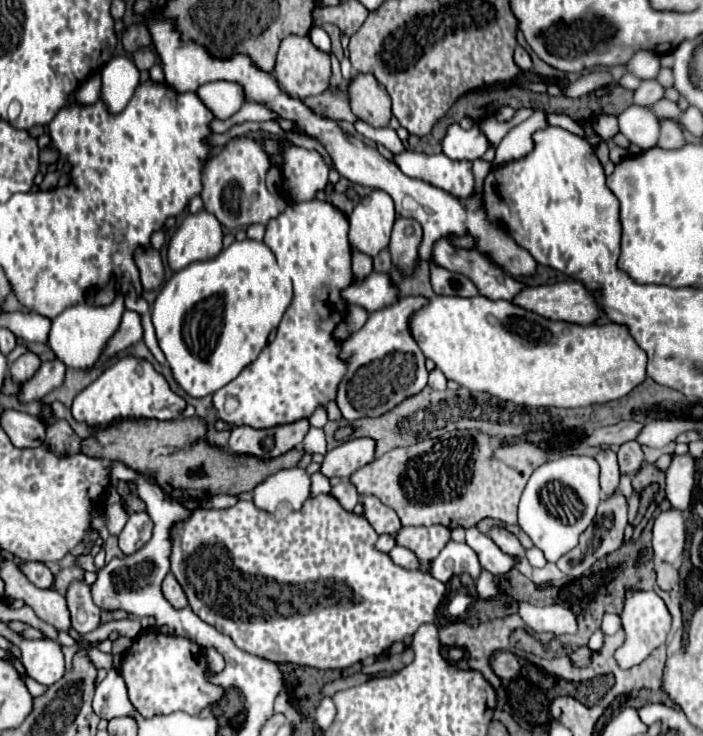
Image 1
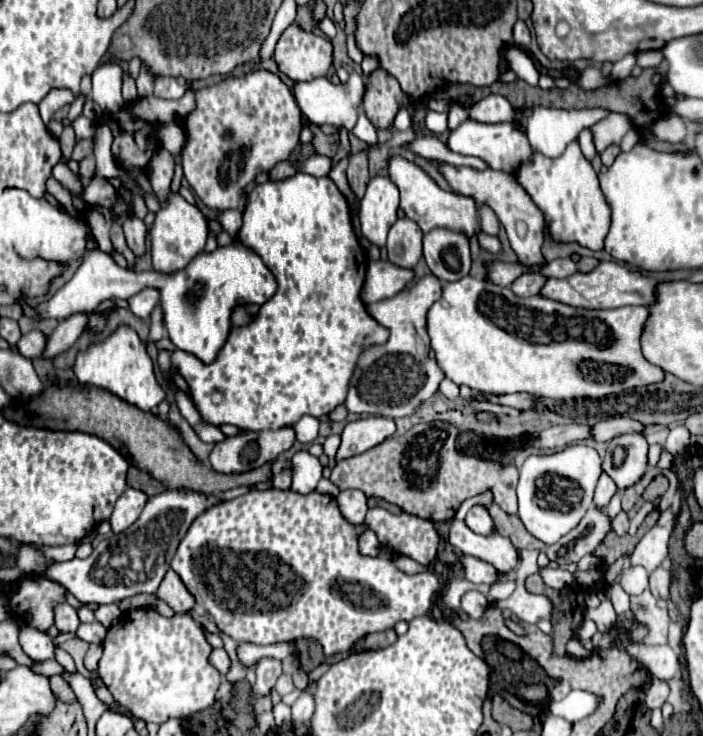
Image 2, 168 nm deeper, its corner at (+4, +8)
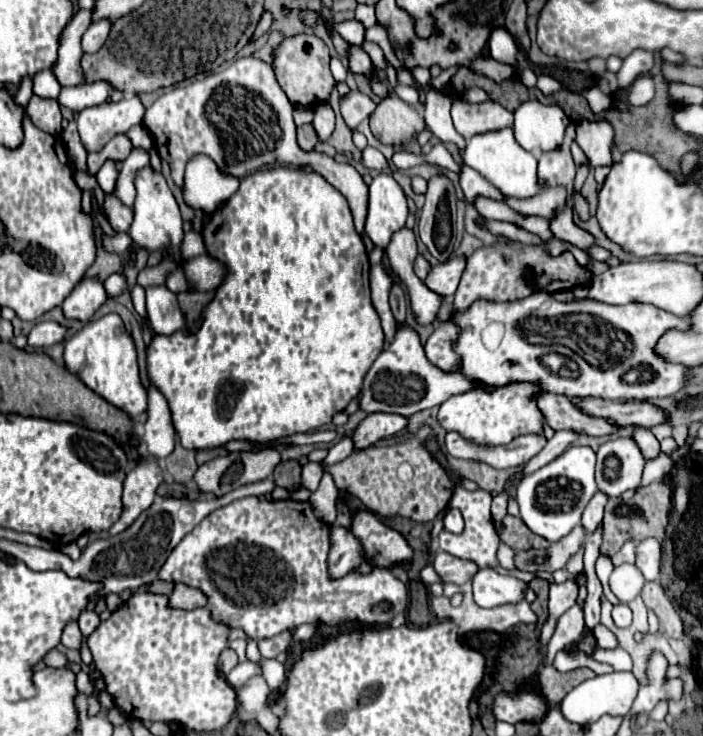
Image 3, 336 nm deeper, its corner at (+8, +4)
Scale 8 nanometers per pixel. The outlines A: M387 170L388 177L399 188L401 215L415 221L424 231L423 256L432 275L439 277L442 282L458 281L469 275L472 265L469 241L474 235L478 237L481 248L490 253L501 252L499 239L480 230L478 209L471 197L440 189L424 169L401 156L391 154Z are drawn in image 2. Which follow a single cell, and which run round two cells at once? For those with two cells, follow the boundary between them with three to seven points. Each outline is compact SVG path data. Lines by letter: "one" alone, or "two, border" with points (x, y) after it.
A: two, border (424, 233), (437, 226), (452, 227), (455, 230), (462, 231), (469, 238)

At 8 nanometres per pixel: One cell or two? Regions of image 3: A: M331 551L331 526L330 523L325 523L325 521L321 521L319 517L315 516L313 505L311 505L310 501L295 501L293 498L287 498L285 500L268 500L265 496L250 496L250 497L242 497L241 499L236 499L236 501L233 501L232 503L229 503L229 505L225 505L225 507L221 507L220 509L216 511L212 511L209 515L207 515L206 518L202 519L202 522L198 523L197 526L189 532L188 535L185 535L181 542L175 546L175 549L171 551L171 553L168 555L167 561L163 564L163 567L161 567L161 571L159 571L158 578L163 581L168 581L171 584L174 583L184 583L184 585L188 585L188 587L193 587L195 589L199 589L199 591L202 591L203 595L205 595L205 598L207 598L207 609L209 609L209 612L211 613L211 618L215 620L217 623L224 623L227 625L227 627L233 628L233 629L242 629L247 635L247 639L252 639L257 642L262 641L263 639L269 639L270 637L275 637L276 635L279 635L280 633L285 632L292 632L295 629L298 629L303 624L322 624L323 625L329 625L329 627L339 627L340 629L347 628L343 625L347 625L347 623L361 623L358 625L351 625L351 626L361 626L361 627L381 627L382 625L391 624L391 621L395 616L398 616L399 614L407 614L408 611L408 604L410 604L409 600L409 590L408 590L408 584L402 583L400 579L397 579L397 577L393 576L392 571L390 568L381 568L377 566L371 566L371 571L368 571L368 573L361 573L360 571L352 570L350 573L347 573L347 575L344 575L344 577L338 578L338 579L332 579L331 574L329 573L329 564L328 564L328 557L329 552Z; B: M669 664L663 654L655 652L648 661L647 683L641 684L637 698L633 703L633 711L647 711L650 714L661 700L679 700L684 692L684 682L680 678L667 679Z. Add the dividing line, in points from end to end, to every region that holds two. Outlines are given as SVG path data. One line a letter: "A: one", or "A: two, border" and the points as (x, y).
A: one
B: one

